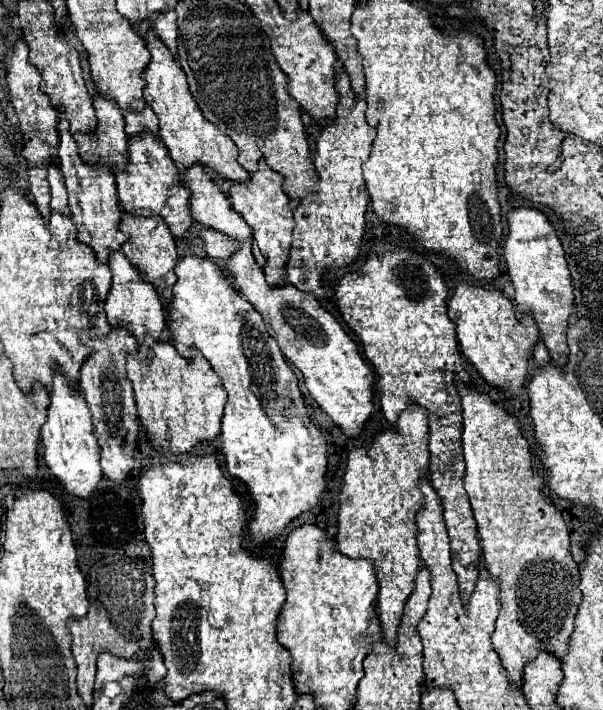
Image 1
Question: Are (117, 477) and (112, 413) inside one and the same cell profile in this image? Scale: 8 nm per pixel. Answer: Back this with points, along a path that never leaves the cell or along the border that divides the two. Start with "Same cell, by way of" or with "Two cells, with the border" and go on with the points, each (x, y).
Same cell, by way of (113, 444)

